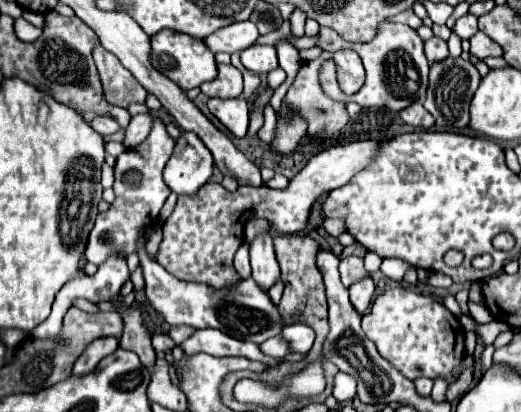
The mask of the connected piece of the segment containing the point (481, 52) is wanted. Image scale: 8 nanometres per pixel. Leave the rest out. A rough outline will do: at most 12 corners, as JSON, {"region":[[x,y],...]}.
{"region":[[485,33],[471,37],[471,55],[477,59],[503,57],[503,49]]}

